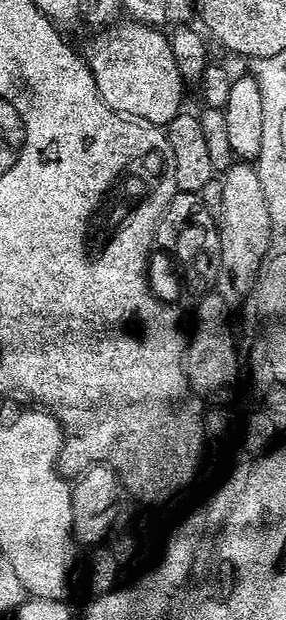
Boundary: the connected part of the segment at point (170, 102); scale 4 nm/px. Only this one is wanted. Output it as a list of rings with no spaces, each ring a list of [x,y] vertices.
[[[119,20],[103,28],[91,43],[88,64],[94,72],[98,94],[109,109],[165,127],[183,108],[184,82],[170,50],[169,36],[162,32],[161,28],[143,25],[141,21]]]

